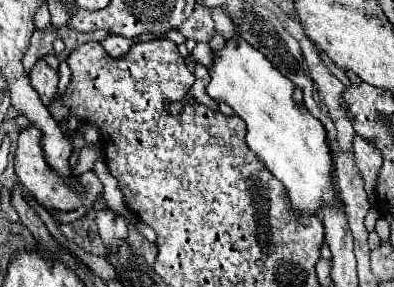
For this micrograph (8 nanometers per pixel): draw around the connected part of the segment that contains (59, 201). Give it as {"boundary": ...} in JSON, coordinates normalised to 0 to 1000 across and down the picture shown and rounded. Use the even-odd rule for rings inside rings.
{"boundary":[[[66,443],[66,449],[51,456],[46,519],[41,519],[41,610],[46,610],[46,631],[152,777],[183,777],[183,770],[213,756],[223,735],[234,735],[239,707],[259,686],[259,638],[239,610],[239,596],[228,596],[228,617],[198,617],[198,631],[208,645],[208,672],[188,666],[183,631],[168,631],[142,596],[132,596],[132,582],[122,575],[122,561],[112,547],[102,491],[107,491],[107,463],[91,443]]]}

